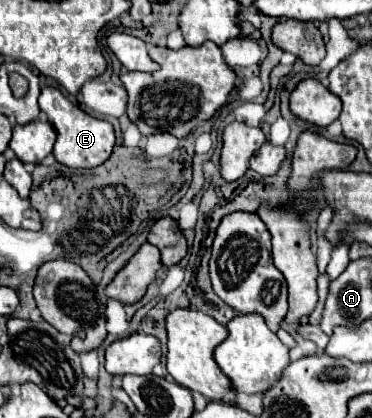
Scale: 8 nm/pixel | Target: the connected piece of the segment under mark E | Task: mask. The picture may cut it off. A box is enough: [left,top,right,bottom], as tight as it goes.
[38,86,116,170]

